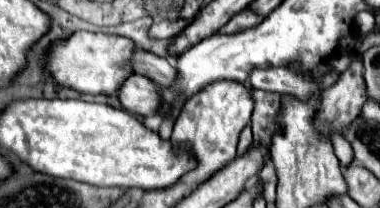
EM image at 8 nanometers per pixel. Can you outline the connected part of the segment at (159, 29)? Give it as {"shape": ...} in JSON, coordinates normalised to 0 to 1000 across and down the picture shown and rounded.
{"shape":[[[466,91],[466,101],[424,101],[424,111],[408,111],[397,139],[392,139],[392,168],[403,188],[450,188],[450,178],[466,178],[492,120],[503,111],[503,91]]]}

